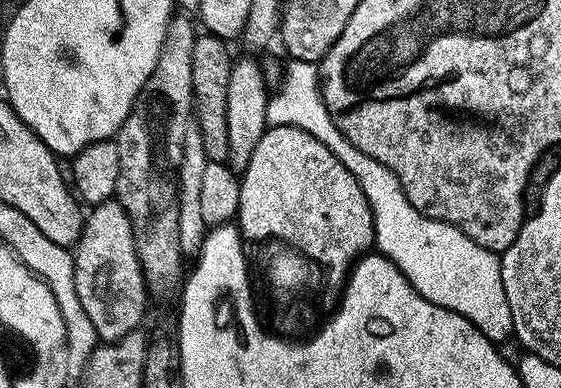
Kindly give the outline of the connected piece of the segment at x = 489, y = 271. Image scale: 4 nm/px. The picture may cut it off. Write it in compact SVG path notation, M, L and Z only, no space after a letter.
M298 59L292 60L288 65L290 67L284 68L283 78L276 88L278 91L272 92L267 105L269 127L303 129L307 133L311 133L311 137L315 137L323 145L327 145L327 149L331 149L331 153L335 153L335 157L339 157L339 161L343 161L343 165L352 173L355 181L359 181L359 189L363 189L369 202L369 208L373 214L373 238L376 250L388 257L403 272L409 284L424 299L443 309L459 313L467 321L471 321L471 325L475 325L475 329L479 329L479 333L483 333L495 344L504 345L508 339L512 340L514 333L511 305L507 305L507 293L503 293L500 258L494 252L483 249L478 243L471 241L471 237L464 235L460 227L452 227L450 223L440 223L419 213L419 209L415 209L415 205L411 205L411 201L407 201L395 173L391 173L391 169L379 165L379 161L375 161L375 157L367 157L367 153L355 149L355 145L351 145L351 141L347 141L347 137L343 137L343 133L339 133L335 121L331 121L331 117L327 113L327 105L321 96L318 68L312 63L304 63Z

